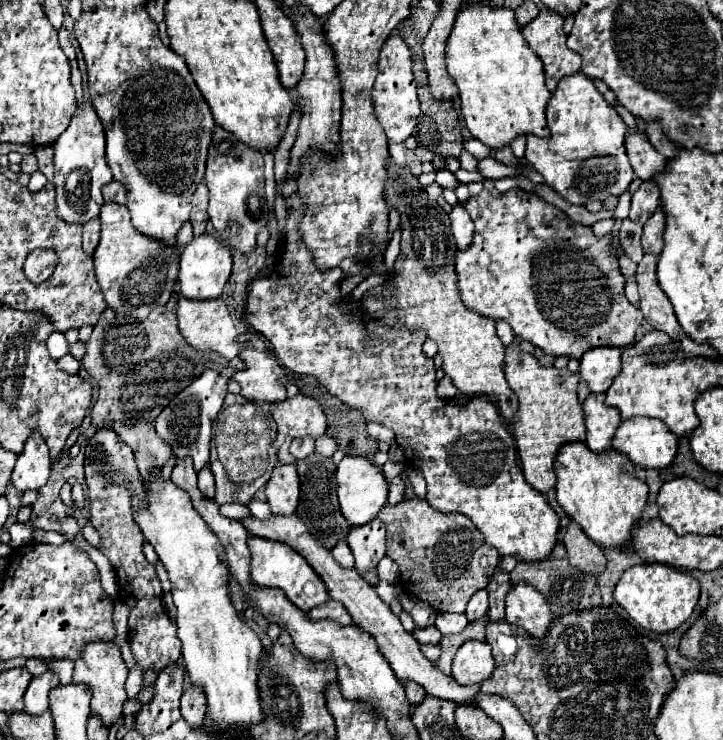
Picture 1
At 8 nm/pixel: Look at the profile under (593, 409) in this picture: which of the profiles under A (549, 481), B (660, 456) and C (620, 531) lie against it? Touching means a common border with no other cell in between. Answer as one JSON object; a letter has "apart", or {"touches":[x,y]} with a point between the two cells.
{"A":{"touches":[584,422]},"B":{"touches":[615,433]},"C":{"touches":[596,453]}}

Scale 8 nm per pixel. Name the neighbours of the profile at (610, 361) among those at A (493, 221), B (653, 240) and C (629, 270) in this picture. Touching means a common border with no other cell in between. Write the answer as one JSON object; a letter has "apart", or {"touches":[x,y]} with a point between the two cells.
{"A":{"touches":[599,346]},"B":"apart","C":"apart"}

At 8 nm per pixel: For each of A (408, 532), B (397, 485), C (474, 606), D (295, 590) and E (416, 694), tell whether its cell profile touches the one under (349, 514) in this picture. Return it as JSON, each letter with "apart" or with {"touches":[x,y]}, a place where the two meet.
{"A":{"touches":[380,510]},"B":{"touches":[387,492]},"C":"apart","D":"apart","E":"apart"}

